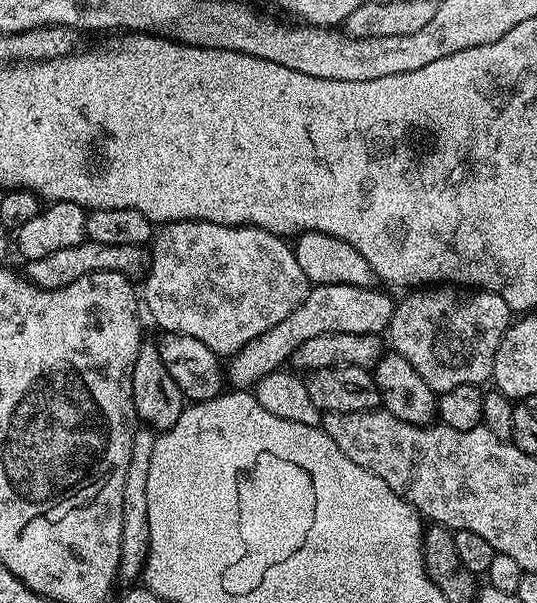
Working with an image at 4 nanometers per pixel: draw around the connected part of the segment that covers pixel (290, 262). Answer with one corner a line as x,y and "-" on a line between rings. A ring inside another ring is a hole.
178,220
172,224
162,225
154,233
153,243
149,248
149,267
142,284
141,300
145,305
146,315
148,312
163,327
164,333
197,338
197,342
205,342
205,346
209,346
209,350
216,352
220,358
235,356
245,345
253,342
253,338
265,334
265,330
269,330
285,318
289,318
289,314
293,314
293,310
297,310
297,306
307,297
309,291
309,282
305,278
305,274
301,274
301,266
297,266
294,247
284,237
275,236
269,230
257,228
253,224
225,226
208,220

